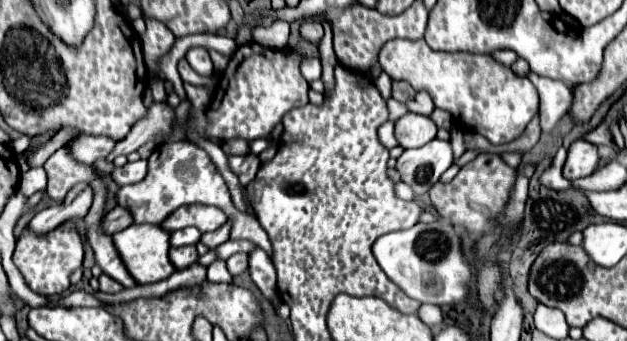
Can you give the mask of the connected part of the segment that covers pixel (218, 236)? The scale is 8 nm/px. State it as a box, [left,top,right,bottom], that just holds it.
[201,219,233,249]

